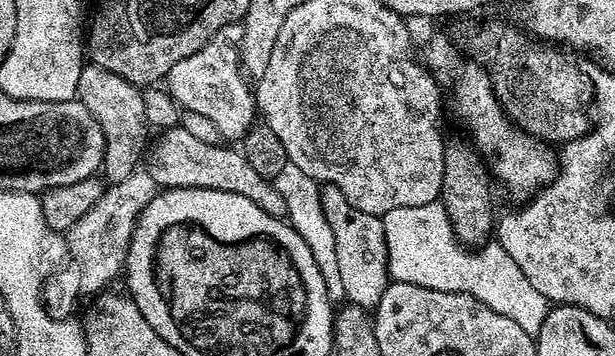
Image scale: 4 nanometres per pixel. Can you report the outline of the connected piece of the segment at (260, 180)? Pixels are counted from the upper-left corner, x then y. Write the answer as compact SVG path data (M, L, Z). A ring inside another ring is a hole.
M174 125L158 139L150 157L148 154L145 169L150 173L150 180L157 183L237 189L263 204L272 214L281 216L284 211L282 200L278 200L273 185L262 177L252 161L240 150L232 152L221 148L220 144L205 143L186 128Z

